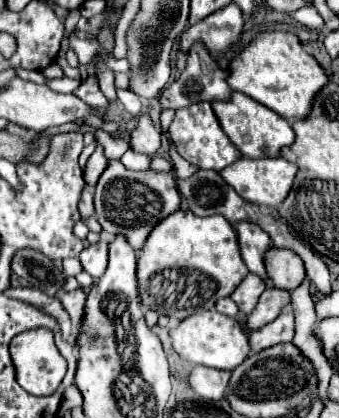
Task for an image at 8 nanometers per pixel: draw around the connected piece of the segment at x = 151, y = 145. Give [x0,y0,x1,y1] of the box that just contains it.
[131,113,161,155]

